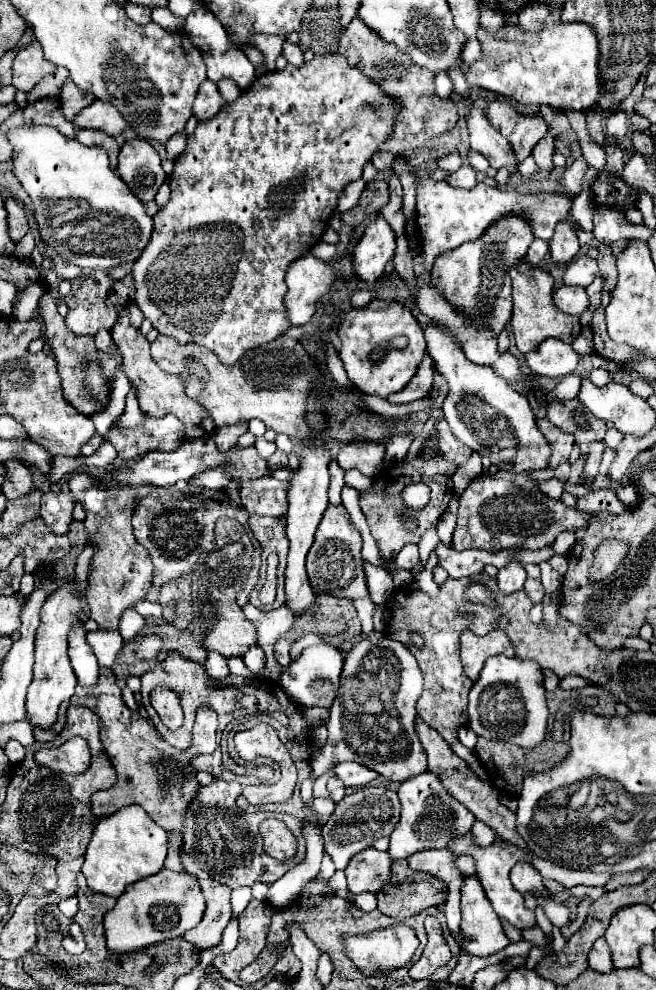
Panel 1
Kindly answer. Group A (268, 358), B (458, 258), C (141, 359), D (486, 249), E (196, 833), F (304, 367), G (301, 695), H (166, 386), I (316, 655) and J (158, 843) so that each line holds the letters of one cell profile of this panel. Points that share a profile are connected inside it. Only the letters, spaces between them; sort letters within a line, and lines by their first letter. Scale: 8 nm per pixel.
A F
B D
C H
E
G I
J

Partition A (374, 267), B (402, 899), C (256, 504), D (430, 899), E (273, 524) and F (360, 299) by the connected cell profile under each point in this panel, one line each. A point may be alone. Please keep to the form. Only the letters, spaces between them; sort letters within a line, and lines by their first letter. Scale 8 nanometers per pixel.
A
B D
C
E
F

